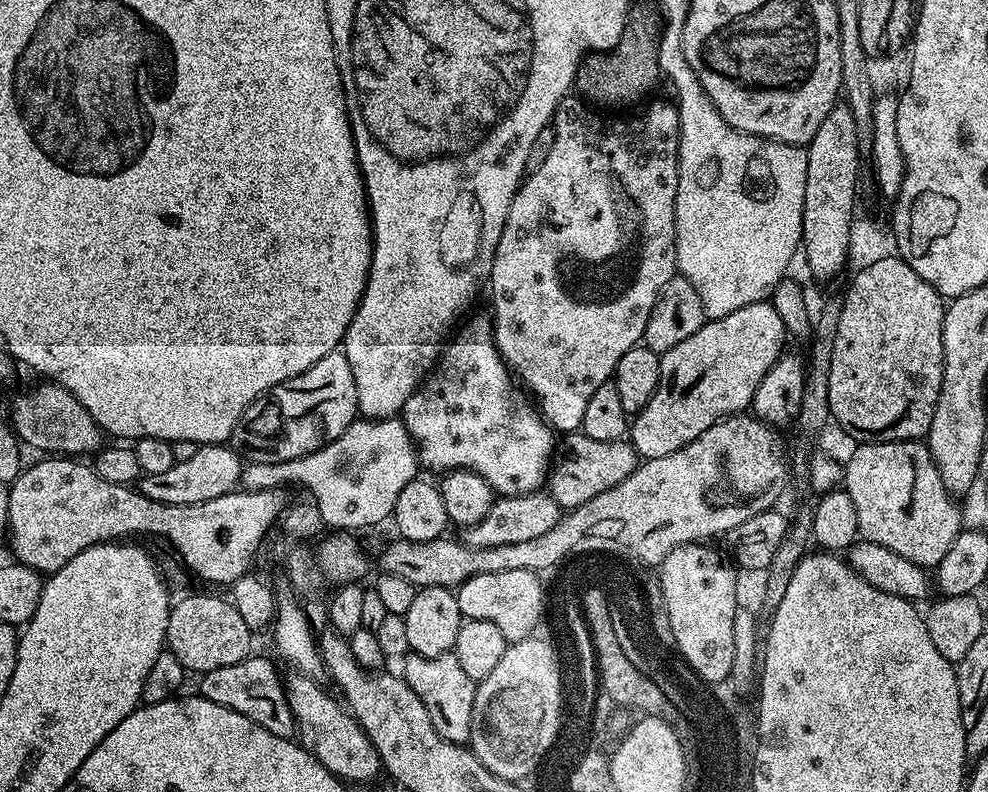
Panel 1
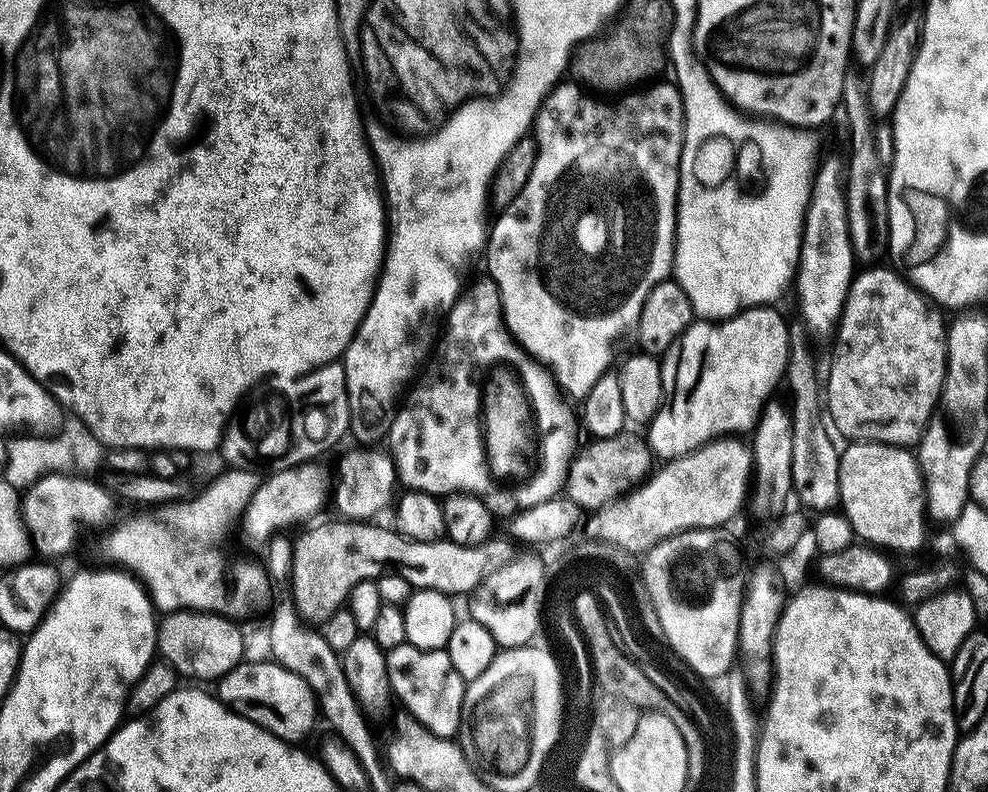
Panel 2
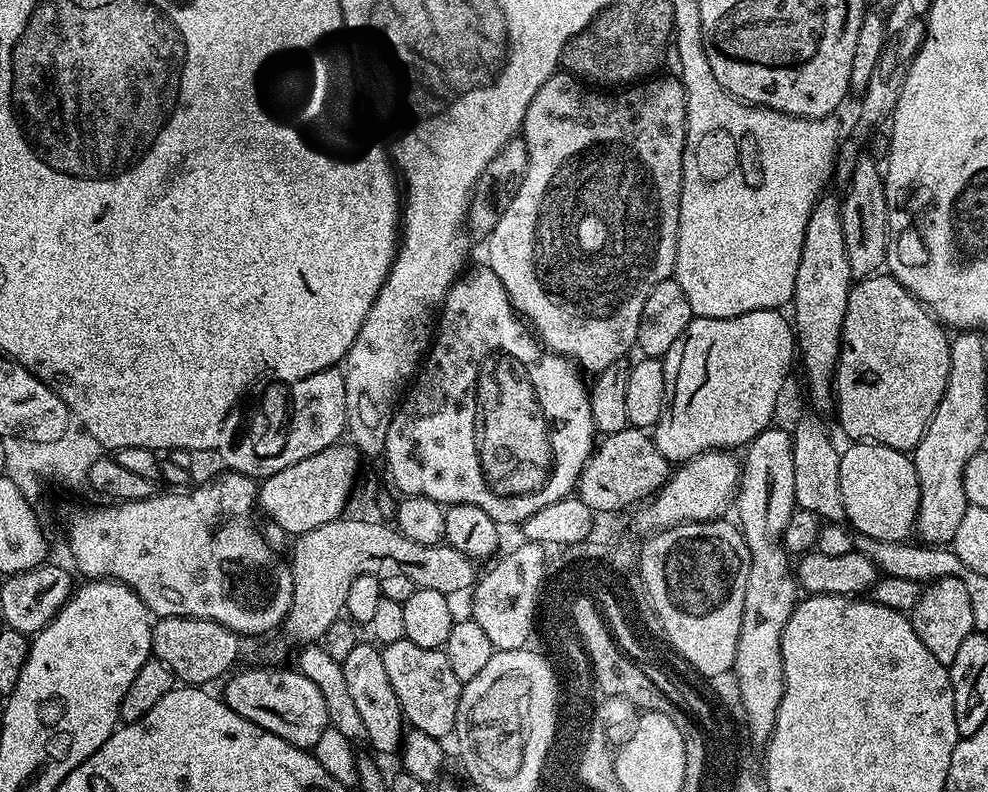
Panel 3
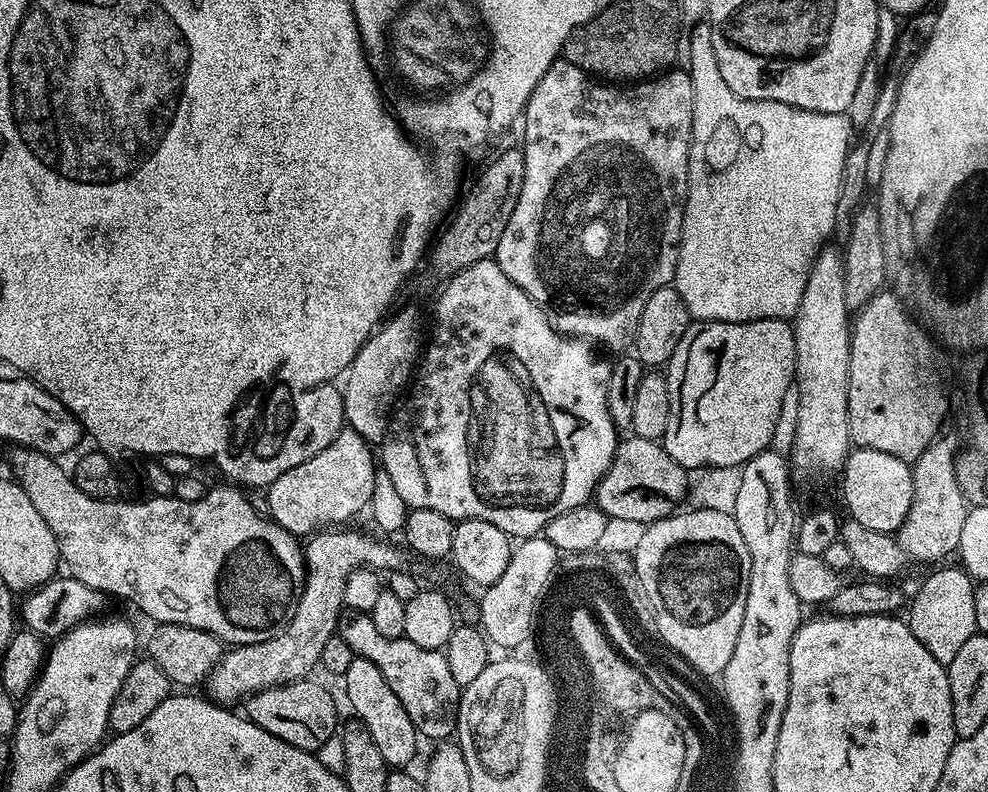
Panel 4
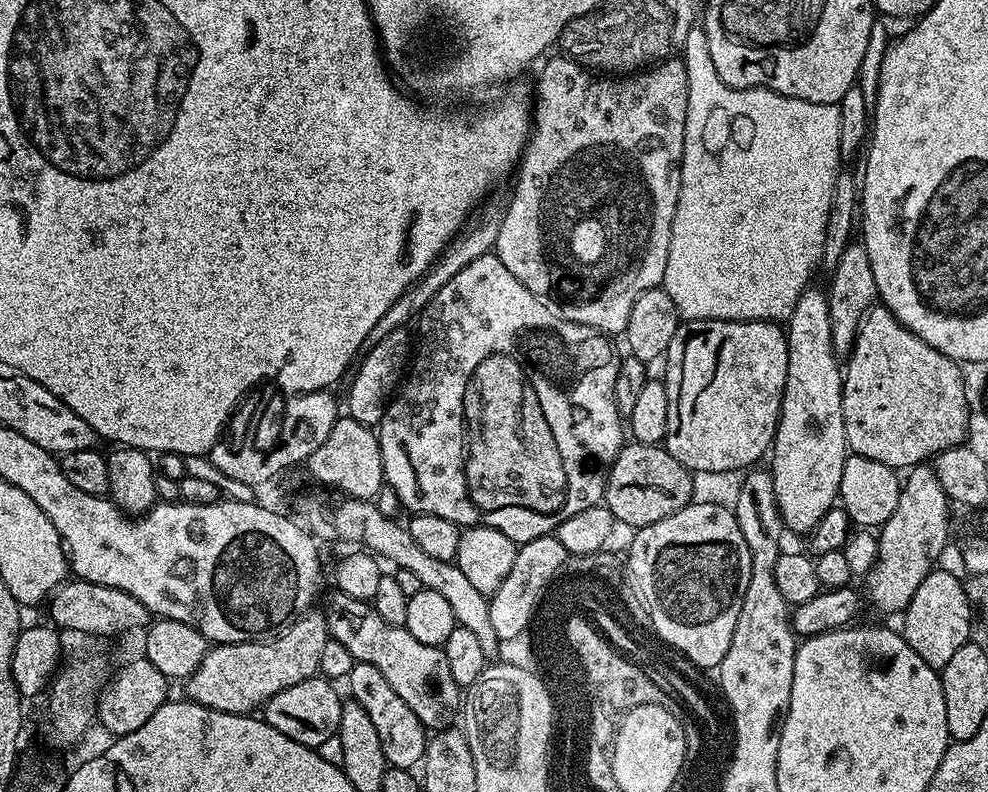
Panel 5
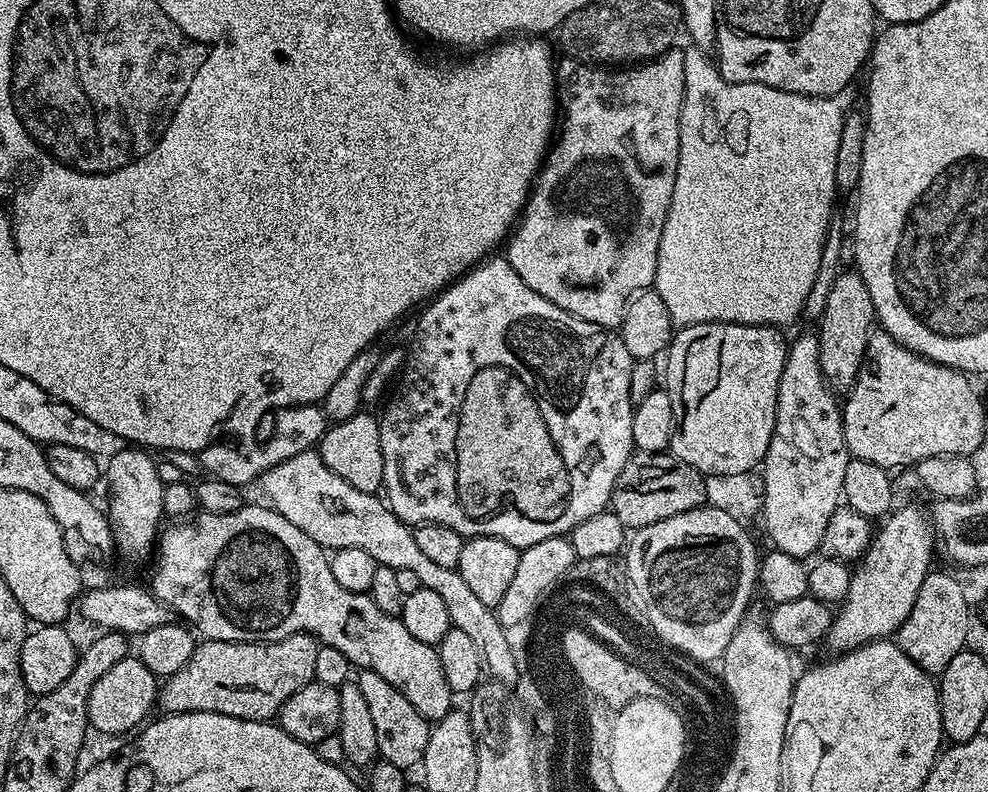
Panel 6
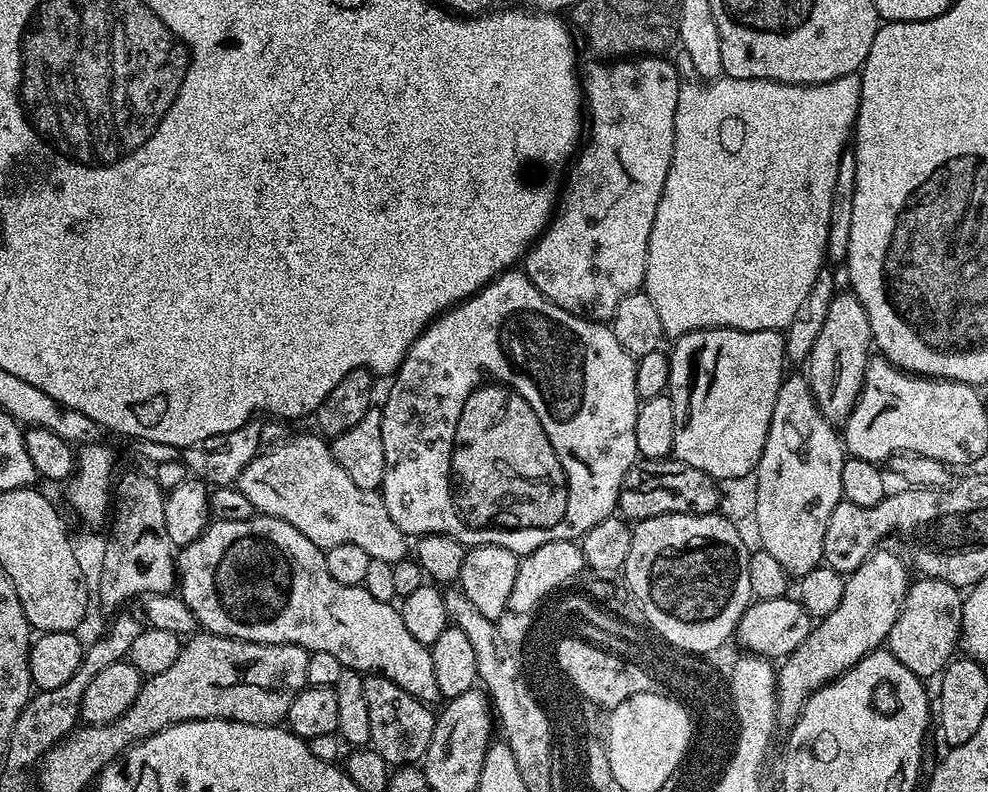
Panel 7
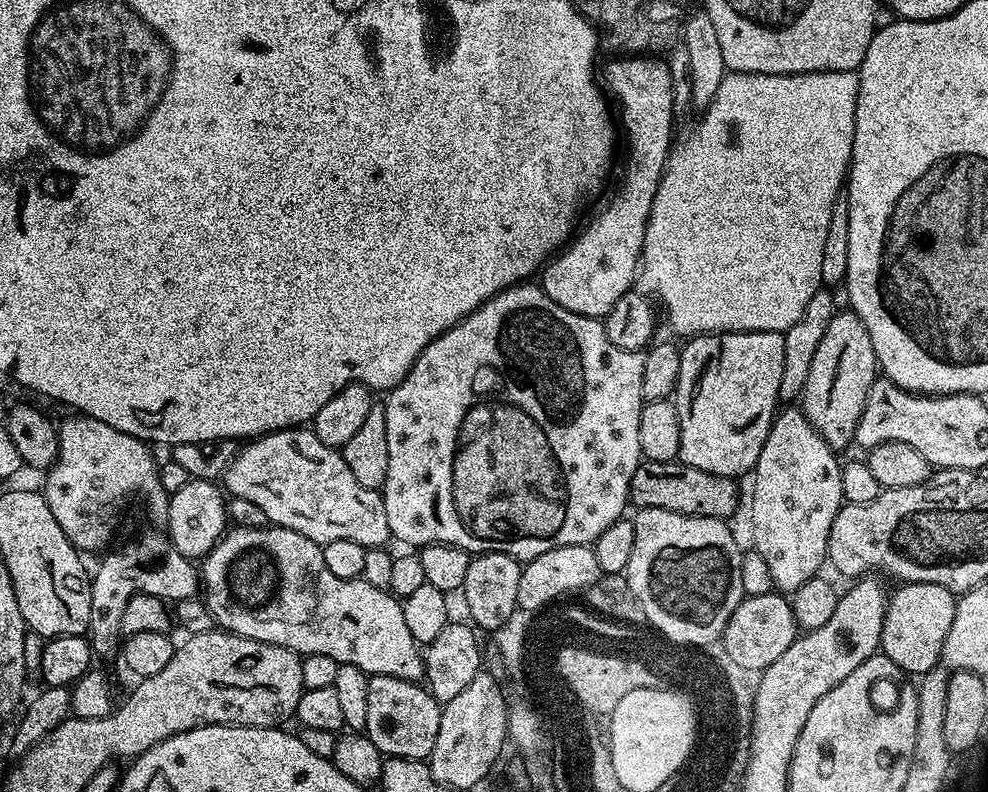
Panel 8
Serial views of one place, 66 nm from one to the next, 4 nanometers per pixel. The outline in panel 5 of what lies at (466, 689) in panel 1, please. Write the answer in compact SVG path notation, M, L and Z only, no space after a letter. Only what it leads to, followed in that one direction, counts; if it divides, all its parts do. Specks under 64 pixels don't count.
M336 592L333 597L326 607L329 637L342 642L359 663L377 668L382 678L390 682L398 698L418 714L418 722L422 722L425 729L449 727L461 711L462 689L450 675L443 647L435 648L426 646L426 642L418 642L407 628L382 619L369 601L350 598L341 592Z

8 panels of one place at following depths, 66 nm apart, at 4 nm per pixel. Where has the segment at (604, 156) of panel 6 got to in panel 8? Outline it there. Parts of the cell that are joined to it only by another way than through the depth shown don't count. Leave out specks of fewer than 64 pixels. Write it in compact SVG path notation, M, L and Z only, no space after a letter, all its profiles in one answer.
M628 54L623 58L625 60L610 61L605 66L604 72L602 68L602 80L606 88L608 83L607 91L609 93L612 91L620 103L620 116L624 119L622 132L623 135L624 132L628 135L628 165L624 168L624 181L621 182L620 189L609 198L608 205L584 229L581 227L542 269L542 277L544 276L542 287L549 298L574 314L597 318L605 316L614 306L614 302L618 302L618 298L622 298L622 294L626 294L637 283L638 269L641 267L644 254L644 235L646 222L650 218L650 206L674 143L672 72L668 69L667 62L662 60L664 58L657 58L652 54Z

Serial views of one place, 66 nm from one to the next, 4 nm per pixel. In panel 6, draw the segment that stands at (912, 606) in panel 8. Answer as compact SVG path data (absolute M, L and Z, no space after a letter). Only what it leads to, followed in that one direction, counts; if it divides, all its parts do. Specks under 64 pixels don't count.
M929 571L927 578L922 582L918 590L918 598L914 598L914 610L902 622L899 632L895 633L895 643L900 645L901 650L920 669L927 672L929 676L938 678L950 666L954 654L965 651L968 640L968 596L964 593L964 588L952 576L947 576L944 572Z

